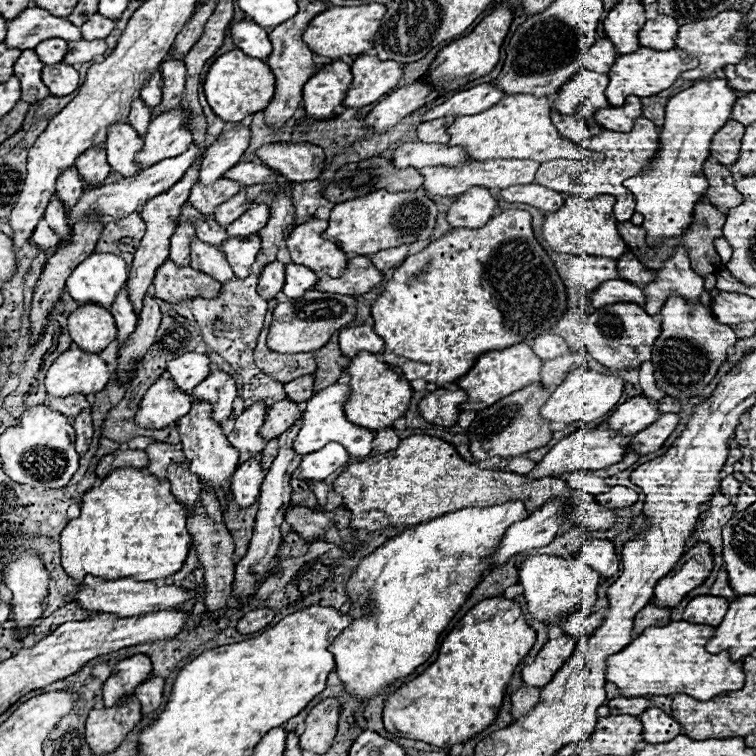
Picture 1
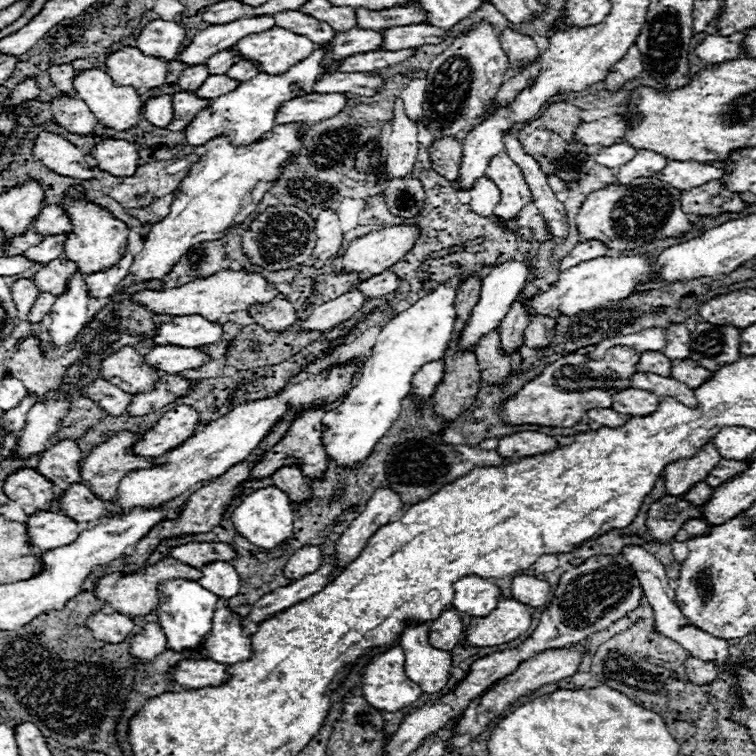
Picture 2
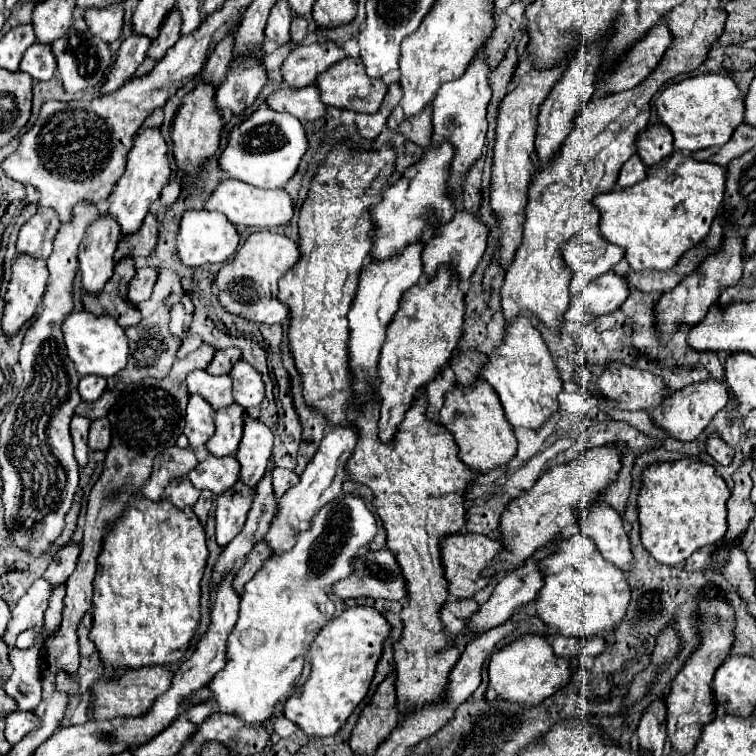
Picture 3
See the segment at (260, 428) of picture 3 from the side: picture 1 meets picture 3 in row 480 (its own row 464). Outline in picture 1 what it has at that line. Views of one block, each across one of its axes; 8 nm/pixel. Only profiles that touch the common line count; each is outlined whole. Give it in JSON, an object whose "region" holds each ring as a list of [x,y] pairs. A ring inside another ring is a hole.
{"region":[[[260,458],[244,462],[232,474],[230,482],[230,496],[238,508],[248,508],[256,502],[260,494],[260,484],[264,480],[264,472],[260,470]]]}

